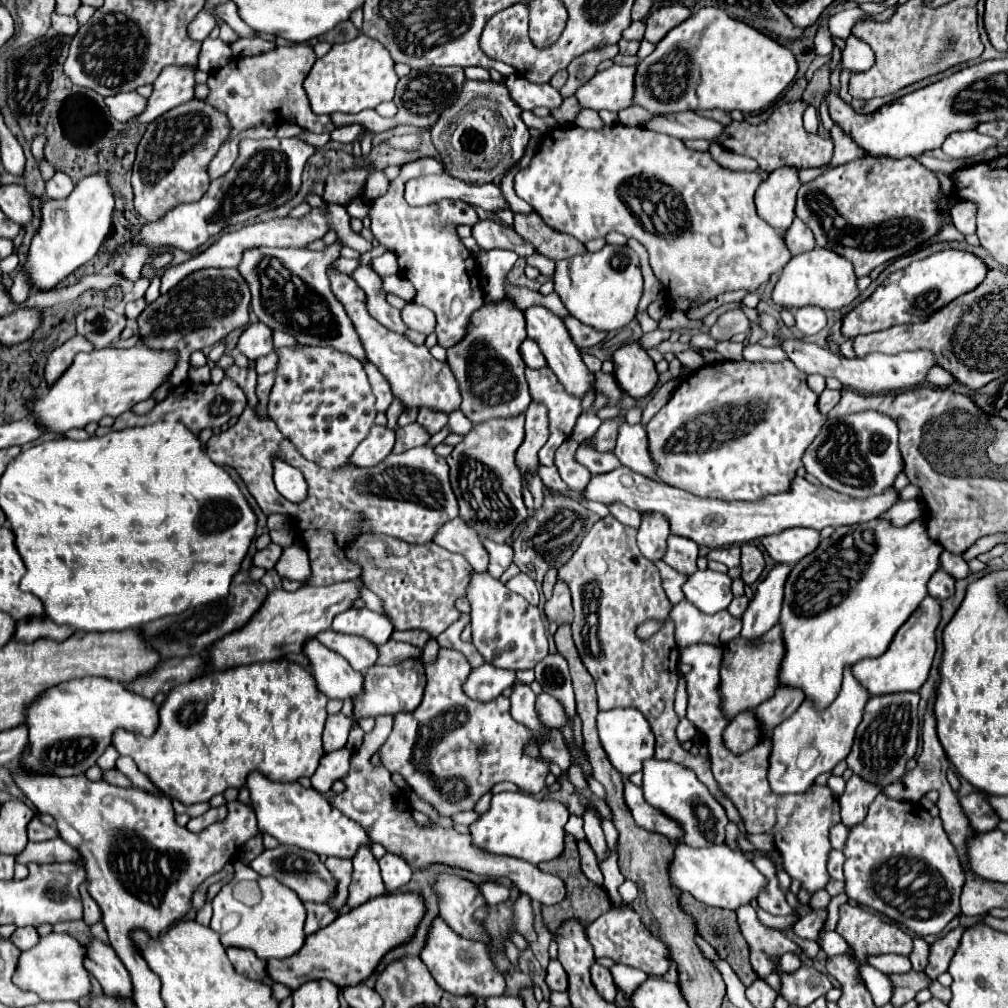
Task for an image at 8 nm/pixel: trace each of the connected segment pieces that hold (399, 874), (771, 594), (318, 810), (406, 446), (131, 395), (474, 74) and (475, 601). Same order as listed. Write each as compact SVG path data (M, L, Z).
M396 854L382 856L380 870L382 870L382 880L384 880L384 886L386 886L386 892L400 890L412 878L412 868L404 862L404 858L400 858Z
M776 564L768 572L768 576L758 584L758 592L742 616L744 638L748 640L760 638L778 622L784 602L784 582L790 570L792 570L790 564Z
M258 772L248 776L246 786L250 790L250 798L254 796L254 812L260 832L274 836L280 844L298 846L326 858L352 858L360 846L370 844L364 830L340 814L340 810L332 808L314 788L304 788L298 782L272 782Z
M408 424L404 428L398 428L396 430L396 444L394 444L394 454L396 452L404 452L404 450L410 450L410 448L416 448L416 446L422 446L426 444L430 438L430 434L418 424Z
M138 344L134 348L102 348L88 354L80 352L74 364L60 376L60 380L42 394L42 398L28 402L38 424L52 434L64 434L70 428L84 428L104 416L118 418L134 404L148 400L152 392L168 382L178 362L176 350L152 350Z
M467 67L464 68L465 76L472 80L489 81L491 76L488 70L481 67Z
M474 572L466 596L472 604L472 644L488 664L508 670L526 670L534 668L548 654L548 638L540 610L518 594L512 594L500 580L488 572Z

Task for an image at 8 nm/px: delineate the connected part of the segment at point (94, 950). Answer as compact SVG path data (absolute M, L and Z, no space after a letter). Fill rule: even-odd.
M92 940L86 946L84 956L86 970L102 984L106 994L114 994L118 998L132 998L132 982L126 966L120 962L112 946Z

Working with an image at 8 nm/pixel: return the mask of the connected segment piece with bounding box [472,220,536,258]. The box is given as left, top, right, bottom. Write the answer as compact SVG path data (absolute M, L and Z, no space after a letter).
M480 220L472 228L472 236L482 250L506 248L506 250L516 250L516 254L522 258L536 254L530 242L522 240L510 226L502 226L502 222L496 220Z

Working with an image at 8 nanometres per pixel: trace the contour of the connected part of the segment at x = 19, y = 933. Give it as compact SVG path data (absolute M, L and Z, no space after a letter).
M28 926L28 928L16 928L16 932L8 938L14 942L14 946L18 946L20 950L28 950L32 946L36 946L38 942L38 934L36 934L36 928L34 926Z

